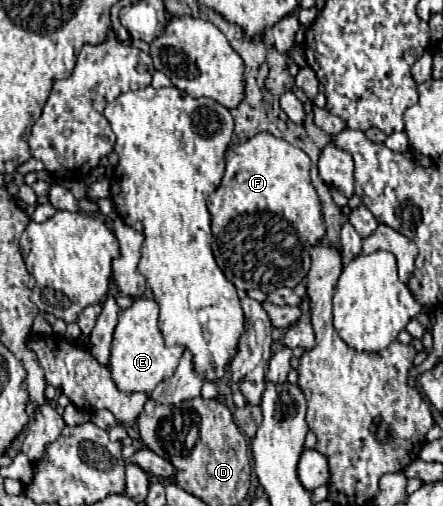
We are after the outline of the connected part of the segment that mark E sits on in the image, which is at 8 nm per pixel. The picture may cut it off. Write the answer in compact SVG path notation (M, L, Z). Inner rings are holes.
M136 299L132 307L120 311L110 353L110 373L120 391L152 393L162 379L168 379L176 371L184 347L182 345L168 347L164 343L164 335L158 327L158 311L160 307L154 299Z

